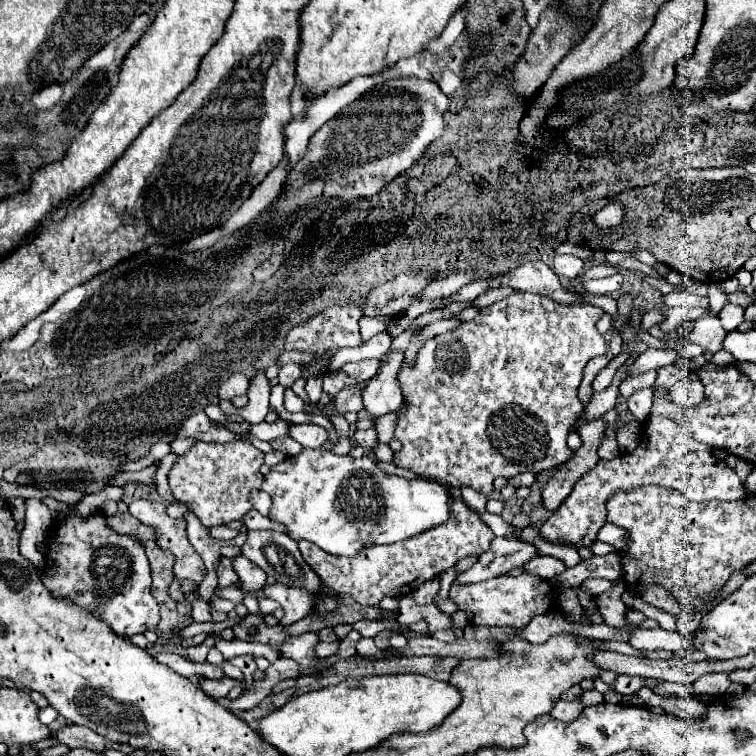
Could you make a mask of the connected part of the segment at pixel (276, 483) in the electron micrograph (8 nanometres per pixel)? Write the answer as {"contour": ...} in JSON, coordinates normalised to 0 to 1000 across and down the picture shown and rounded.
{"contour":[[[431,593],[399,595],[360,616],[347,648],[360,659],[357,688],[378,696],[389,714],[407,714],[442,735],[471,735],[495,720],[521,720],[595,685],[595,653],[579,638],[516,630],[487,603],[450,603]]]}

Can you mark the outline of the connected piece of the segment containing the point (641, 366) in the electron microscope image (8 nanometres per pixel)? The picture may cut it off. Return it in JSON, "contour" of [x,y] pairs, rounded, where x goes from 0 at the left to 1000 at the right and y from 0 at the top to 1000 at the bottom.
{"contour":[[[860,460],[860,463],[849,466],[839,476],[839,480],[833,484],[833,495],[828,500],[839,500],[847,492],[857,492],[857,489],[865,489],[865,487],[873,487],[873,484],[892,481],[894,474],[897,474],[897,466],[894,463],[881,466],[881,463],[865,463],[865,460]]]}

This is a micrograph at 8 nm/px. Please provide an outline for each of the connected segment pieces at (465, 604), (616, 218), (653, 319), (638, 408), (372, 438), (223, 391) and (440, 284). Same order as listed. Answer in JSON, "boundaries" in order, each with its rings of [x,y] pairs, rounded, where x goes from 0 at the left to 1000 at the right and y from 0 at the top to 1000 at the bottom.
{"boundaries":[[[[704,759],[677,762],[659,762],[635,772],[619,772],[614,778],[595,778],[595,791],[608,802],[608,807],[622,812],[622,823],[630,828],[696,828],[706,815],[722,812],[730,807],[730,796],[735,796],[738,778],[722,767],[714,767]]],[[[810,270],[810,272],[791,279],[786,284],[784,291],[794,302],[810,302],[810,299],[817,299],[820,296],[823,283],[825,283],[825,275],[817,275],[815,270]]],[[[857,410],[857,413],[852,415],[852,423],[849,423],[849,426],[852,426],[852,434],[854,434],[854,437],[860,437],[862,431],[876,429],[876,426],[878,426],[878,421],[881,421],[881,418],[878,418],[878,413],[876,413],[876,410]]],[[[862,513],[841,516],[841,519],[831,526],[831,540],[833,540],[836,550],[839,550],[844,558],[852,558],[852,556],[857,553],[857,545],[860,545],[860,540],[862,540],[862,529],[865,529]]],[[[497,566],[471,569],[468,582],[471,582],[479,593],[497,593],[497,590],[500,590],[500,574],[497,574]]],[[[312,492],[312,495],[307,495],[294,511],[291,511],[291,526],[294,529],[307,529],[310,524],[315,524],[315,521],[325,521],[328,519],[328,500],[323,497],[323,495],[317,495],[317,492]]],[[[606,360],[606,362],[595,362],[590,368],[577,368],[571,370],[561,384],[556,384],[550,389],[553,397],[566,399],[566,397],[577,397],[577,394],[590,394],[595,389],[601,389],[608,378],[627,373],[627,362],[624,360]]]]}

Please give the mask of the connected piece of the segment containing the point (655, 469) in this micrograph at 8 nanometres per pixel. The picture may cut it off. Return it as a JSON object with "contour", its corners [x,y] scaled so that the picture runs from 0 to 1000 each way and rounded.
{"contour":[[[860,550],[852,561],[849,585],[839,598],[820,601],[812,608],[794,608],[788,619],[775,624],[759,643],[757,653],[717,693],[714,706],[757,722],[778,722],[788,714],[791,701],[802,693],[802,664],[817,648],[839,648],[847,643],[881,643],[899,648],[915,664],[934,661],[979,661],[987,656],[974,624],[955,608],[942,603],[942,593],[921,585],[902,561],[881,550]]]}

